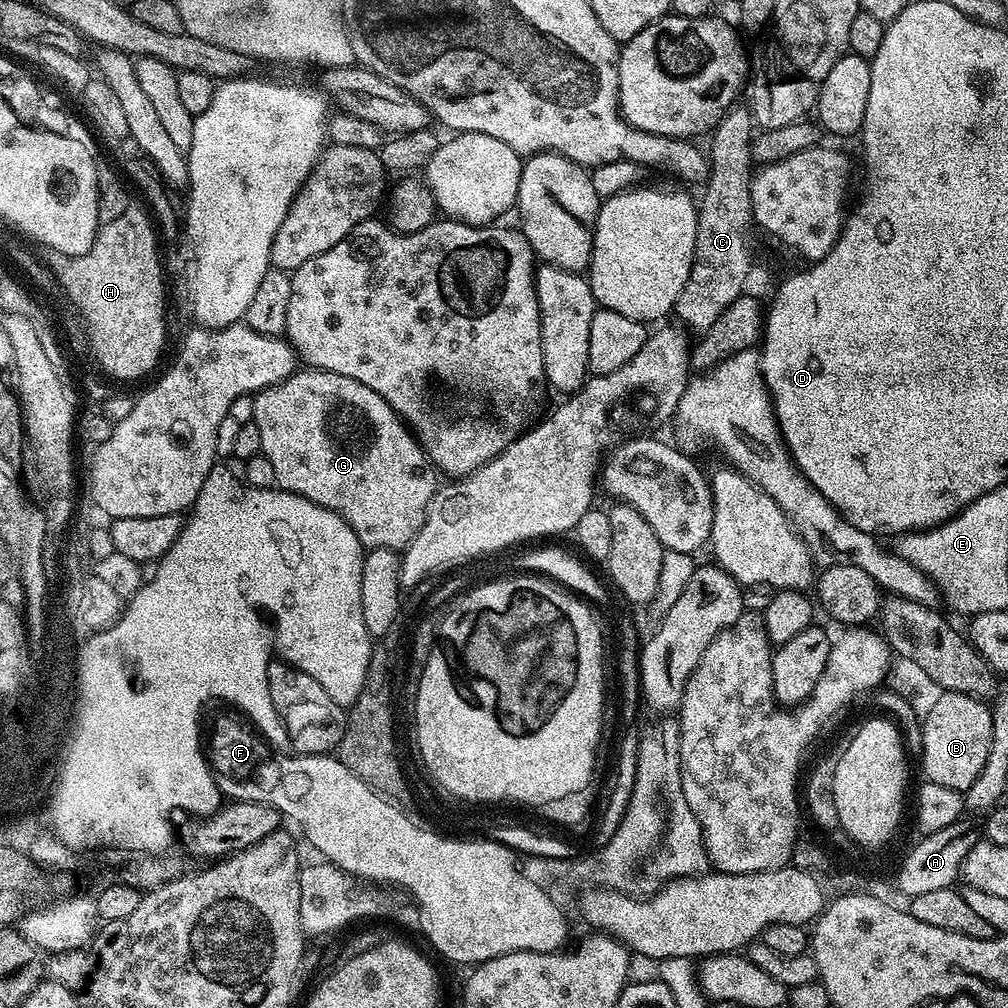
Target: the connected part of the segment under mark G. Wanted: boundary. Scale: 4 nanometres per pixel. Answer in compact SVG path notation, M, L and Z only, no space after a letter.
M297 370L282 382L272 384L269 388L263 388L262 391L255 393L254 422L258 426L258 434L262 434L260 451L274 466L275 487L285 488L287 492L298 494L334 514L338 514L348 523L350 530L354 530L354 534L358 534L365 549L395 548L403 550L414 538L414 534L418 534L424 521L424 515L428 512L428 503L432 501L432 496L438 487L438 481L436 481L438 472L432 461L428 459L428 454L424 451L421 441L419 439L416 441L411 436L413 433L410 431L409 425L378 393L370 390L370 386L362 386L362 382L358 382L354 378L346 378L342 374L334 374L333 372Z

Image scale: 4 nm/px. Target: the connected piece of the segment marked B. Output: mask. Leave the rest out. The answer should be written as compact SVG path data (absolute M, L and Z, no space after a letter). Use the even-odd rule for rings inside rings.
M961 692L939 693L940 697L932 704L928 713L923 713L922 723L922 754L919 763L924 764L924 772L931 783L938 786L950 786L954 790L967 793L972 787L974 778L982 774L982 766L986 766L986 754L990 754L990 742L992 741L992 710L985 701L975 700Z

